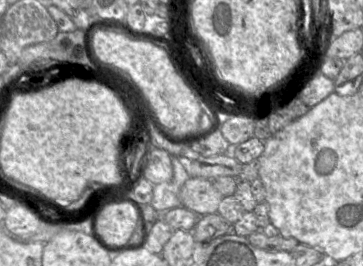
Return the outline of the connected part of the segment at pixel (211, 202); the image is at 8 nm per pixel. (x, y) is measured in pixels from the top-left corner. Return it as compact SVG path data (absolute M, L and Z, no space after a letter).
M189 177L179 191L181 206L198 216L216 213L222 197L209 179L202 177Z

